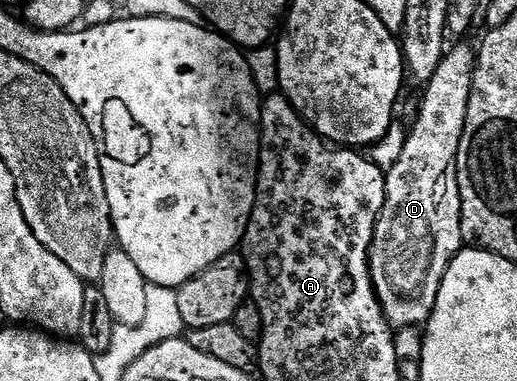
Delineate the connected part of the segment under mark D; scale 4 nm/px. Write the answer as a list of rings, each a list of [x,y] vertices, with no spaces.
[[[459,43],[456,49],[448,48],[444,52],[437,71],[433,71],[433,79],[426,82],[423,102],[419,105],[419,114],[415,117],[415,126],[399,153],[392,169],[386,170],[387,194],[385,207],[381,207],[381,215],[375,224],[375,234],[371,244],[369,267],[371,282],[379,300],[387,323],[392,327],[398,325],[422,326],[431,318],[433,307],[437,303],[437,291],[441,291],[441,279],[445,279],[445,271],[460,249],[464,248],[461,231],[461,191],[455,174],[457,151],[461,143],[461,131],[465,131],[465,115],[469,107],[471,80],[475,74],[474,48]]]

